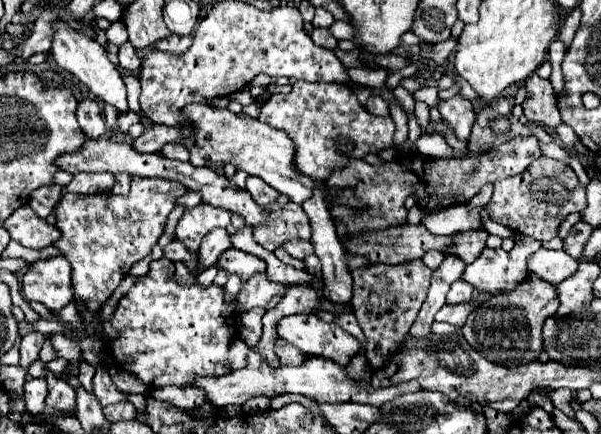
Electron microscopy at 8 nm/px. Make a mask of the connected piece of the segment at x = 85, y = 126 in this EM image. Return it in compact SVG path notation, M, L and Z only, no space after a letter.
M94 99L80 101L76 115L78 115L80 129L88 139L98 139L106 133L104 113L102 113L102 105L98 101L94 101Z

